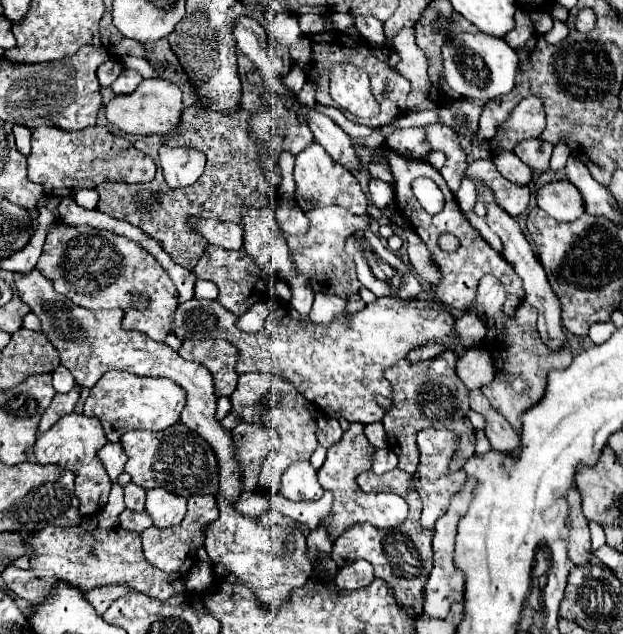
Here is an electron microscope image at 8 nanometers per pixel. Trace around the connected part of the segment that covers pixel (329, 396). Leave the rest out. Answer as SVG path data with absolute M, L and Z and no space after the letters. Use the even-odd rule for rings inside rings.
M192 297L190 301L180 303L176 307L176 311L172 315L170 331L174 331L174 335L178 335L180 341L186 341L186 339L226 339L226 341L234 343L240 351L240 361L236 364L237 373L260 371L260 373L272 373L272 375L286 377L290 383L296 385L296 389L302 395L306 395L306 399L310 403L316 403L316 407L322 413L326 413L328 417L330 415L344 417L350 423L362 423L362 425L382 421L382 417L386 415L386 409L376 401L378 395L392 399L392 393L394 393L394 389L390 387L390 383L382 375L384 367L404 359L410 349L420 347L428 341L444 343L446 347L454 345L456 355L464 353L464 349L458 345L458 341L452 335L454 319L448 313L448 307L444 309L442 303L427 303L422 300L407 302L398 298L378 297L376 301L368 303L358 313L348 315L344 311L344 313L336 315L336 319L328 325L312 323L310 317L302 319L302 315L298 315L298 311L294 311L294 307L290 303L284 303L284 305L278 305L270 311L270 317L266 319L266 325L260 333L240 331L236 327L236 321L238 321L238 317L230 315L230 311L226 311L222 305L218 305L216 299Z

